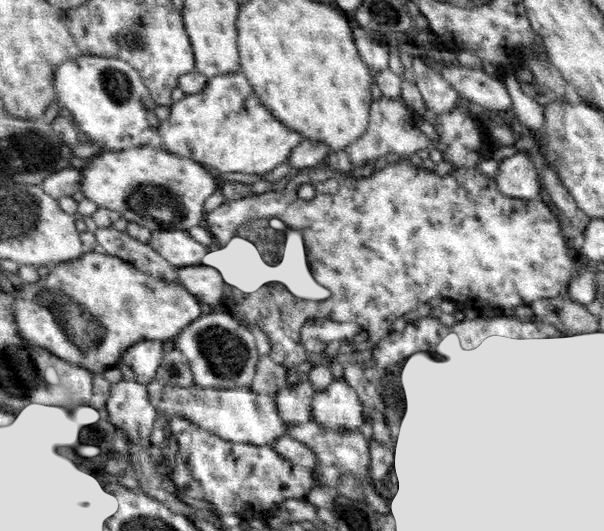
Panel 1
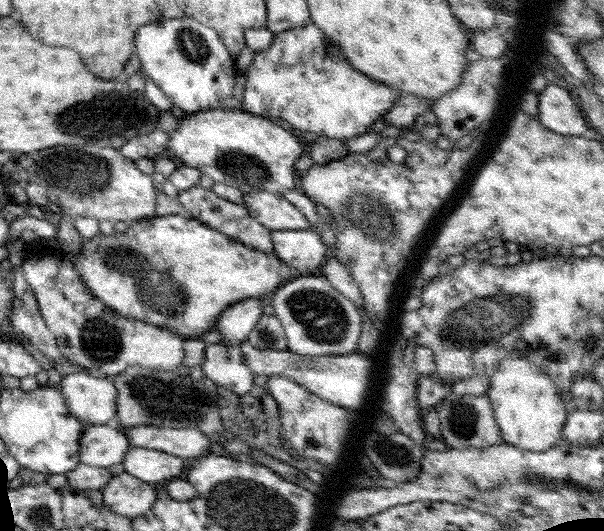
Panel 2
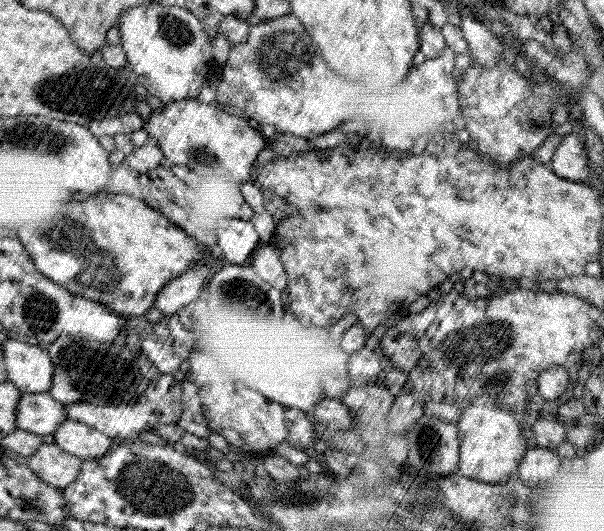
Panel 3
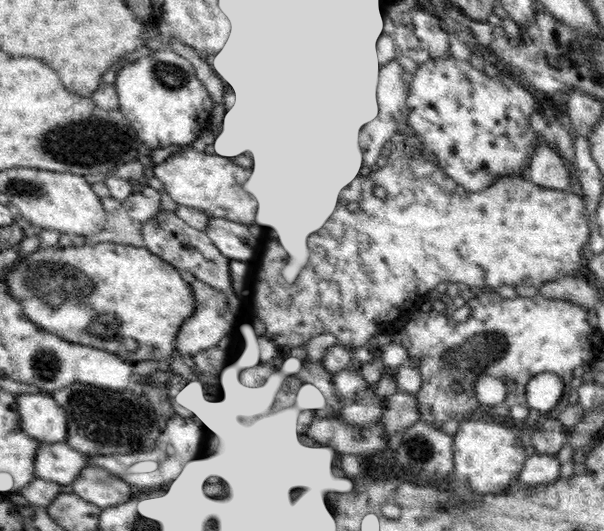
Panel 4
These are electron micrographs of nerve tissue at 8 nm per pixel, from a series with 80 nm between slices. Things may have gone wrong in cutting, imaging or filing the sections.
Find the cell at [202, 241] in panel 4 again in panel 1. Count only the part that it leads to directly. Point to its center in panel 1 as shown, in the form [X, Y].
[143, 257]

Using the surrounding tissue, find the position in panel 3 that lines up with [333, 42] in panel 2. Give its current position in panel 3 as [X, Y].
[310, 43]

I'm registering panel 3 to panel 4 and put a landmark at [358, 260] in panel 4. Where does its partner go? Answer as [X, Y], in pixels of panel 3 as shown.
[386, 244]

